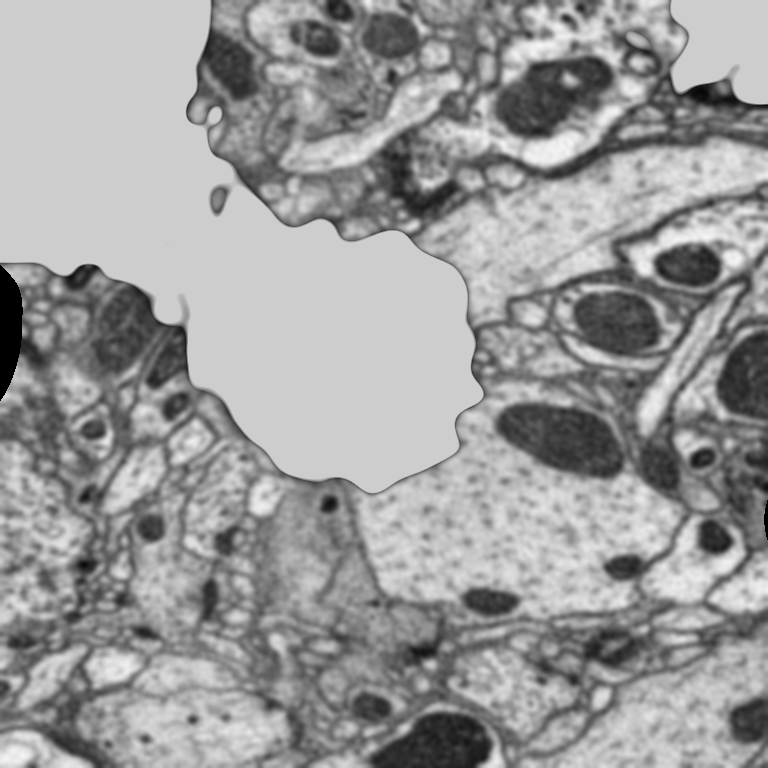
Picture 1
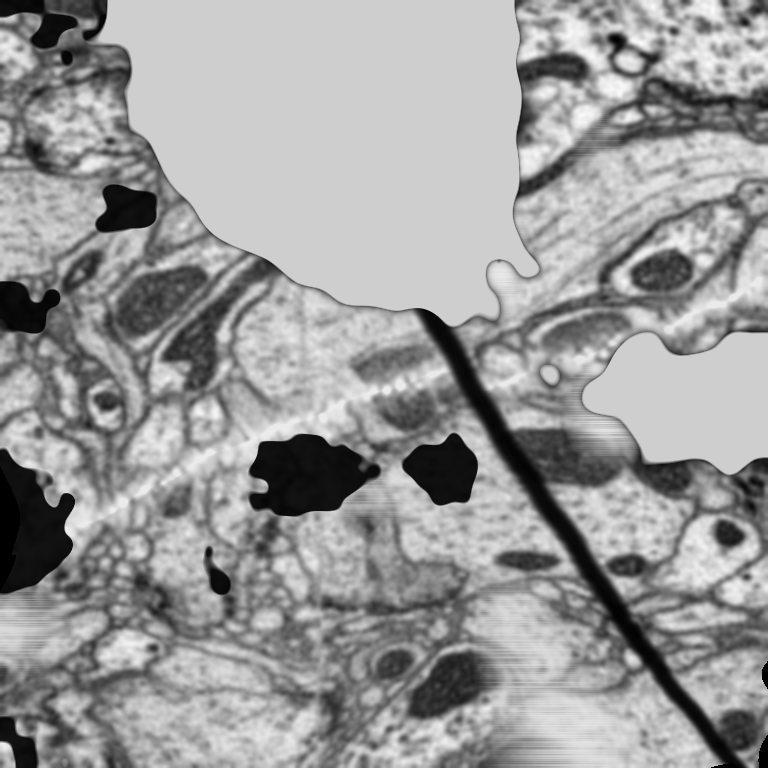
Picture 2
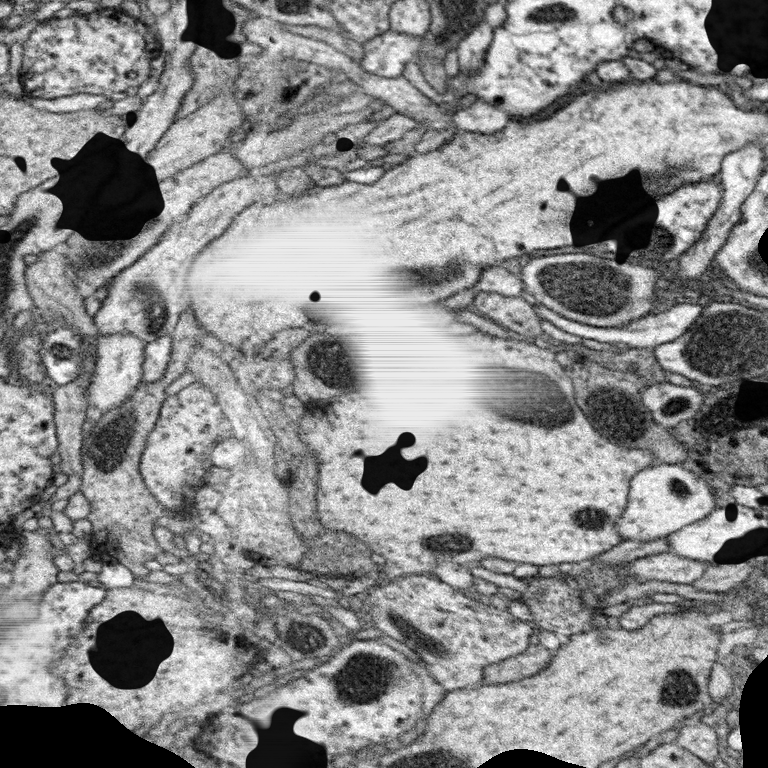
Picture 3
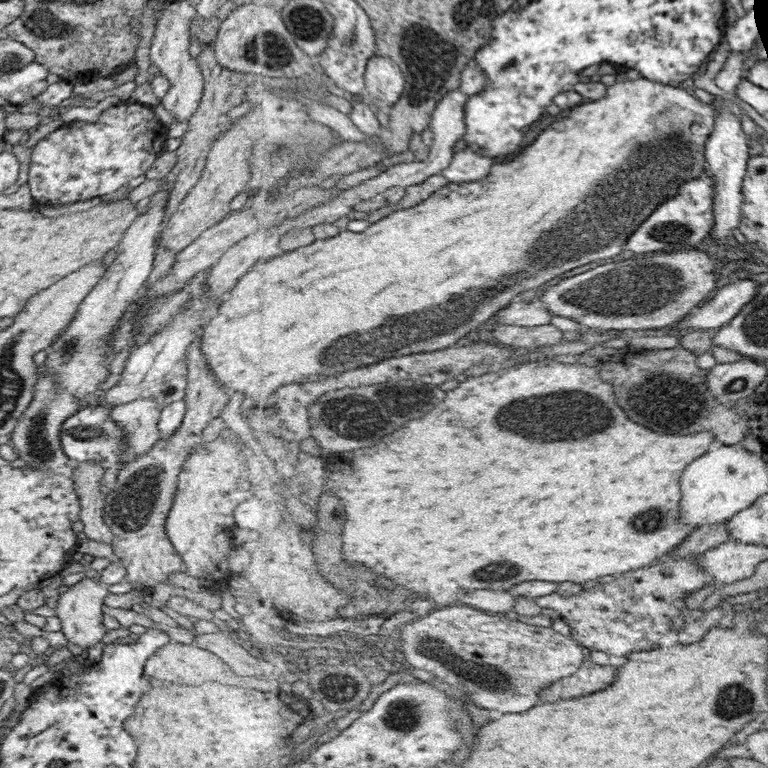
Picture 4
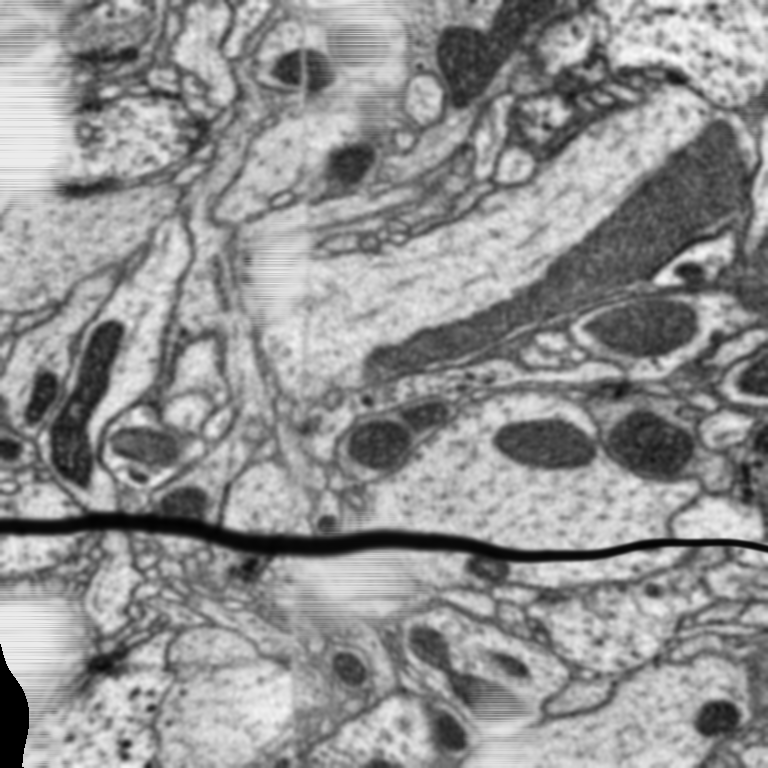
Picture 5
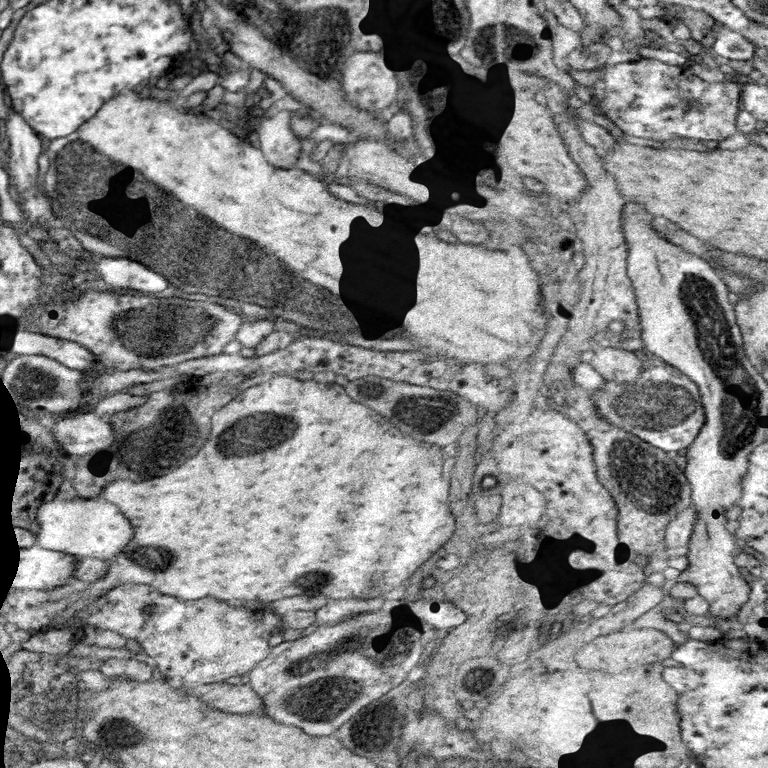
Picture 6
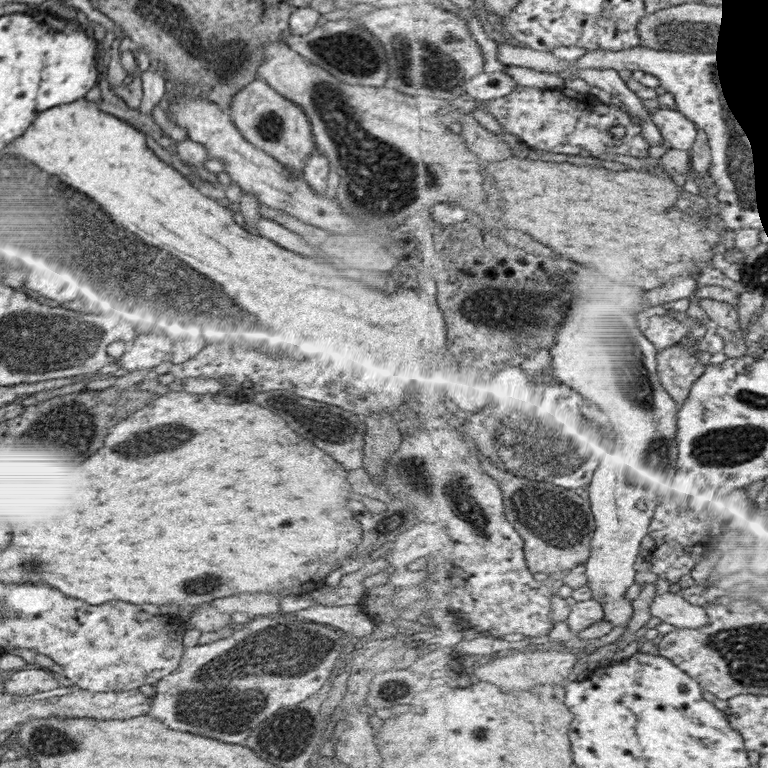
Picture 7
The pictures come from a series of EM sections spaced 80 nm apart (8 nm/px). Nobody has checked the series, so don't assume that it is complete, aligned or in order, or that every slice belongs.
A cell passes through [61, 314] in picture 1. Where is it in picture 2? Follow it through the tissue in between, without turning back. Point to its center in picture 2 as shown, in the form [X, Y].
[91, 329]

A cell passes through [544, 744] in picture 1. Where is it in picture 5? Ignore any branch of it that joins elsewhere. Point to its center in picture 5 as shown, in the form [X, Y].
[582, 695]

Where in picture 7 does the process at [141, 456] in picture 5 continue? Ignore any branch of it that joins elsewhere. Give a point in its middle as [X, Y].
[547, 433]

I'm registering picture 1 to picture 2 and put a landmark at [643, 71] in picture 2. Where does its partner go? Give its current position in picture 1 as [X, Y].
[652, 72]

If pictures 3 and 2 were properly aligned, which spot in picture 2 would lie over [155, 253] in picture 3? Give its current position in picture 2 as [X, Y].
[204, 308]

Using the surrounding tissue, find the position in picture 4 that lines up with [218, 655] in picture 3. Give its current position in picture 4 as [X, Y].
[263, 714]

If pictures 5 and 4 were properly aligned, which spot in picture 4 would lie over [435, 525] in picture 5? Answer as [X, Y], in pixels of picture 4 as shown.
[437, 496]

